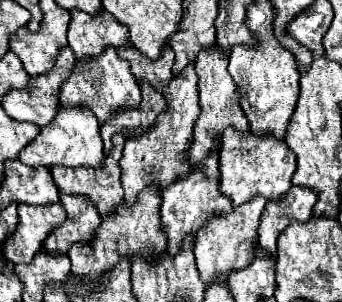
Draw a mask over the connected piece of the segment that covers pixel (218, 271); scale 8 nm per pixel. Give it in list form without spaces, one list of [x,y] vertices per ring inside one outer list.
[[[252,198],[252,202],[244,202],[244,206],[234,208],[230,214],[220,214],[220,218],[212,218],[212,222],[204,224],[204,230],[200,230],[196,236],[194,254],[200,278],[206,284],[212,284],[214,280],[226,280],[232,270],[242,270],[252,262],[256,230],[266,202],[266,198]]]

